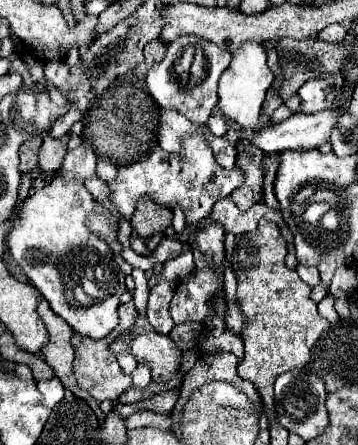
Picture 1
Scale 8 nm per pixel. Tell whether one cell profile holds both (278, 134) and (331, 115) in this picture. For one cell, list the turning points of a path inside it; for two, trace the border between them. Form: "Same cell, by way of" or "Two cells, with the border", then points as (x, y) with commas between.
Same cell, by way of (297, 124)

